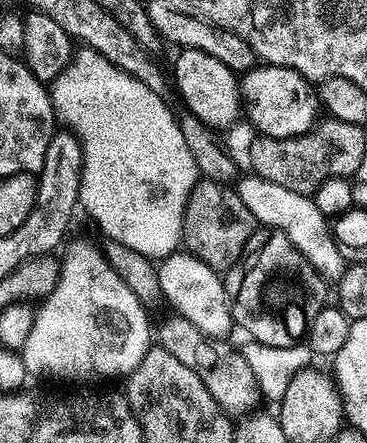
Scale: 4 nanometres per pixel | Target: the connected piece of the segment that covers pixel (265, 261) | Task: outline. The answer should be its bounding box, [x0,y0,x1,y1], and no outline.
[227,228,330,348]

